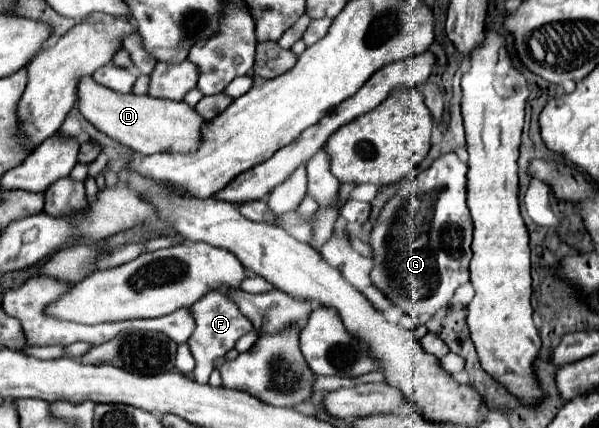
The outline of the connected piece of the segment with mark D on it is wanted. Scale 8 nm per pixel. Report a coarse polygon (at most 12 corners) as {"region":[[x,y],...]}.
{"region":[[82,77],[78,111],[140,155],[194,151],[184,101],[124,95]]}

